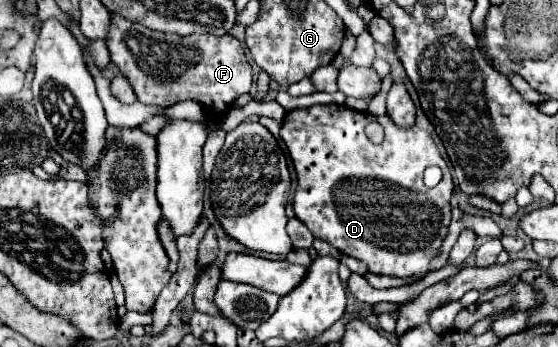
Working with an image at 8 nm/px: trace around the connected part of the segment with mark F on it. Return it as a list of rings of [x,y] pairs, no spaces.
[[[111,16],[107,38],[111,62],[129,80],[141,104],[167,108],[181,100],[199,102],[213,118],[221,118],[241,94],[251,90],[253,70],[237,38],[213,34],[163,34]]]

